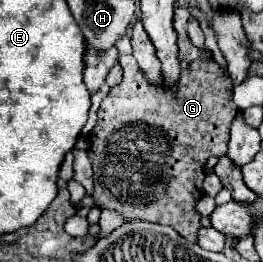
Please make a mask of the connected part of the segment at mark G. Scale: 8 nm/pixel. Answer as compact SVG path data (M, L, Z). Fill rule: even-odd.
M119 55L119 63L123 67L123 81L117 87L111 87L109 95L101 101L97 113L99 119L89 137L91 145L87 155L95 173L95 205L115 209L127 221L139 219L169 225L187 241L197 241L201 217L195 211L195 203L203 195L203 167L211 155L225 155L229 127L239 113L239 107L233 101L233 83L227 71L223 71L213 59L193 61L189 71L181 71L181 79L173 91L147 85L133 55Z

